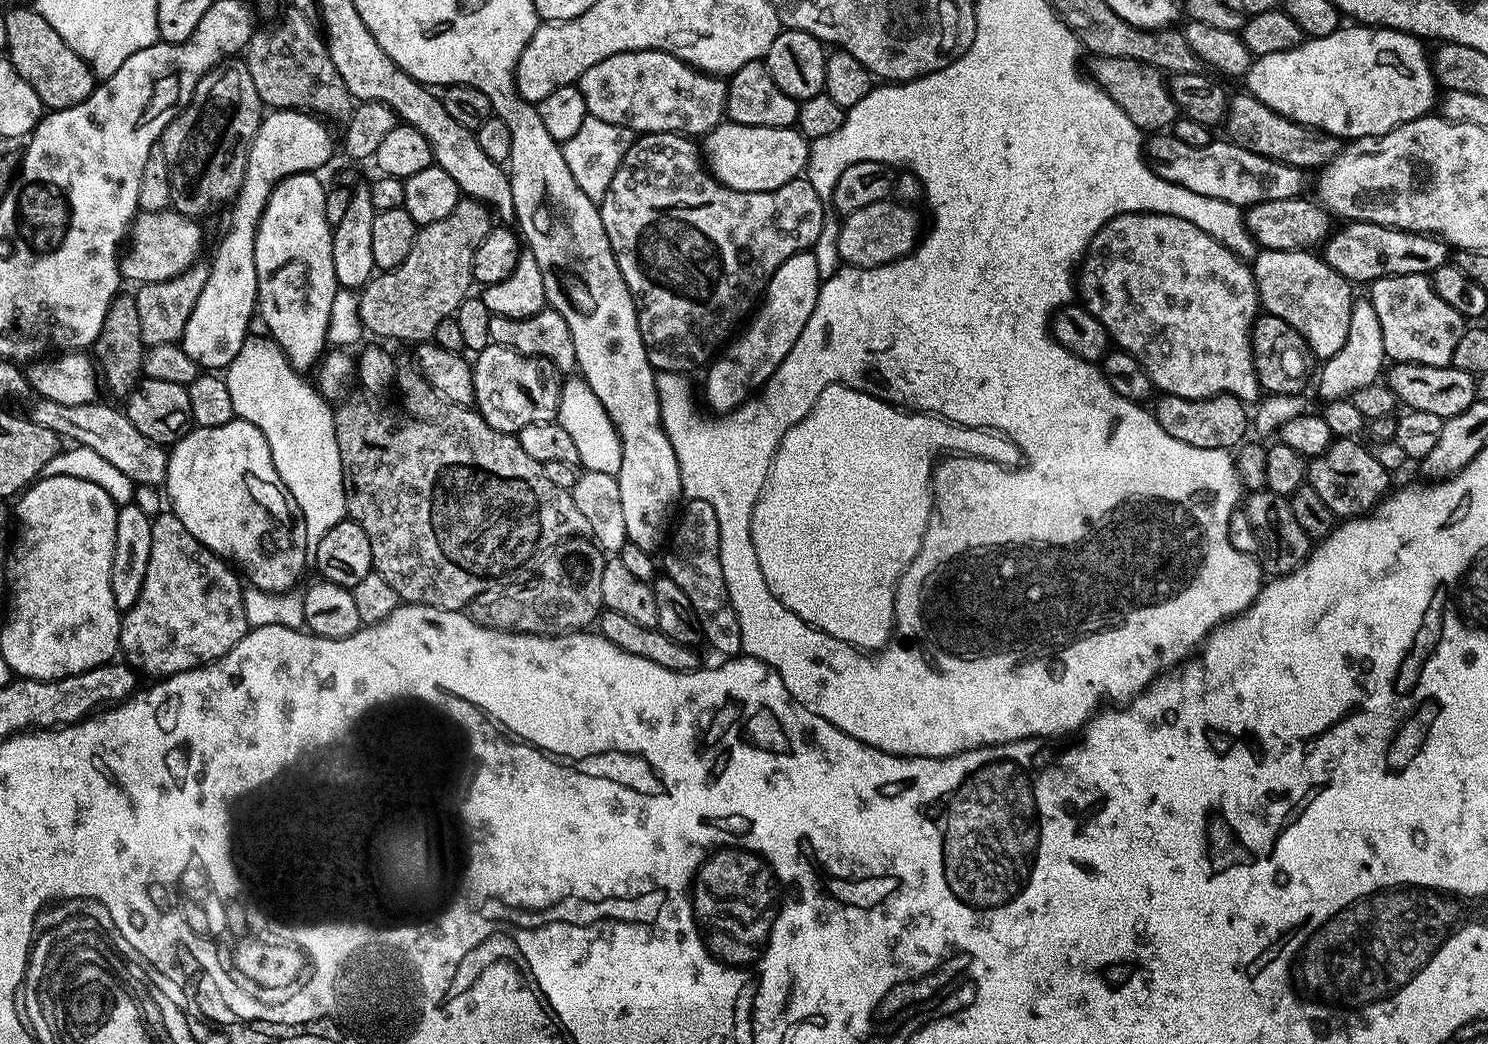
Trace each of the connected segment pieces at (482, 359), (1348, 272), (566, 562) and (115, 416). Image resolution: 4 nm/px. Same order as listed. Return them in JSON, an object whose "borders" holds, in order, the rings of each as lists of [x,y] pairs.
{"borders":[[[[488,344],[482,351],[475,353],[472,364],[474,378],[474,407],[480,417],[494,430],[519,434],[526,426],[534,422],[555,421],[556,408],[560,404],[560,390],[562,387],[562,373],[549,360],[540,356],[524,356],[501,344]]],[[[1365,220],[1348,222],[1343,227],[1341,232],[1340,229],[1333,231],[1328,237],[1322,248],[1322,258],[1350,282],[1371,282],[1383,276],[1398,274],[1431,274],[1450,260],[1448,241],[1427,232],[1407,232],[1401,228],[1387,228]]],[[[572,538],[558,544],[555,550],[543,559],[545,562],[539,566],[536,579],[526,586],[514,587],[512,584],[508,586],[510,588],[506,593],[504,590],[498,590],[482,596],[480,600],[472,600],[468,605],[469,616],[485,628],[510,631],[519,635],[565,635],[572,631],[589,629],[599,619],[604,608],[602,570],[606,558],[599,544],[588,538],[580,539],[584,538]]],[[[40,398],[35,401],[30,412],[30,419],[46,430],[54,430],[54,434],[65,441],[73,440],[84,448],[89,448],[93,457],[110,462],[126,478],[130,478],[133,485],[164,484],[168,473],[168,452],[150,438],[146,438],[136,427],[128,421],[127,415],[108,404],[93,402],[78,406],[62,406],[62,402],[50,402]]]]}

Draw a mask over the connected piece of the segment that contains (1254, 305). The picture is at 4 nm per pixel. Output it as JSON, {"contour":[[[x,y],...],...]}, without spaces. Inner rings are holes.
{"contour":[[[1157,212],[1115,216],[1097,232],[1090,255],[1079,265],[1078,292],[1084,295],[1083,307],[1100,319],[1123,351],[1138,357],[1161,393],[1191,400],[1225,394],[1245,402],[1261,399],[1256,357],[1252,354],[1253,324],[1262,308],[1256,273],[1249,261],[1234,255],[1206,230],[1198,230],[1194,222]]]}

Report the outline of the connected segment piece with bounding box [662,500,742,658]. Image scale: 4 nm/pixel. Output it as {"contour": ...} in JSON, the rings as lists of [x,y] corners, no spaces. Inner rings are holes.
{"contour":[[[688,500],[685,505],[676,524],[676,533],[667,541],[662,568],[670,579],[678,582],[682,594],[690,598],[690,606],[694,606],[696,623],[706,644],[708,640],[714,651],[721,652],[721,657],[732,658],[740,652],[742,630],[738,630],[738,614],[734,614],[734,606],[728,601],[726,582],[722,578],[718,514],[714,514],[710,502]]]}

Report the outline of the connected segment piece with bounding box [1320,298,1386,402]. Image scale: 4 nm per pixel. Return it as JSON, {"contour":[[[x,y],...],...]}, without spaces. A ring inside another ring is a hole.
{"contour":[[[1357,299],[1353,303],[1350,334],[1342,350],[1338,350],[1338,354],[1327,357],[1323,364],[1324,369],[1320,372],[1320,396],[1321,401],[1324,402],[1351,398],[1358,390],[1377,383],[1381,379],[1386,368],[1386,357],[1382,342],[1382,326],[1371,299]]]}

